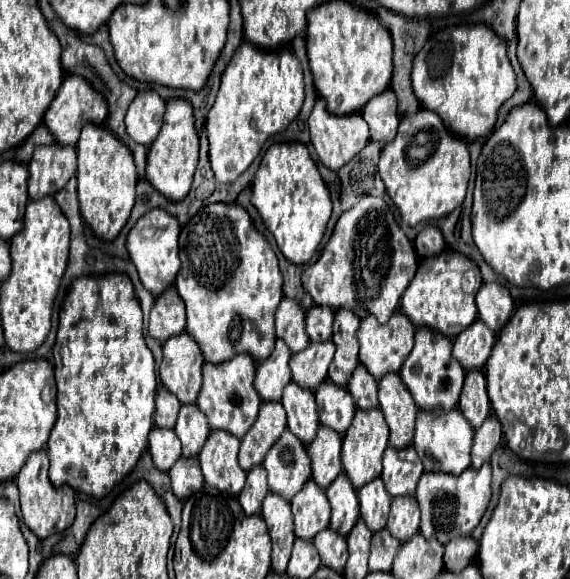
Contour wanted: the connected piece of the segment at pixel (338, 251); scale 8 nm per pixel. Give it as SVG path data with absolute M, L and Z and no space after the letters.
M363 197L353 209L349 209L341 215L319 261L309 265L303 271L301 281L303 281L305 291L311 293L313 301L317 305L331 307L331 309L349 309L359 319L365 319L367 315L375 315L379 323L385 323L399 307L399 299L401 299L403 291L407 289L409 281L413 279L415 271L417 271L415 247L413 247L413 243L409 243L403 229L397 225L387 203L381 197Z

